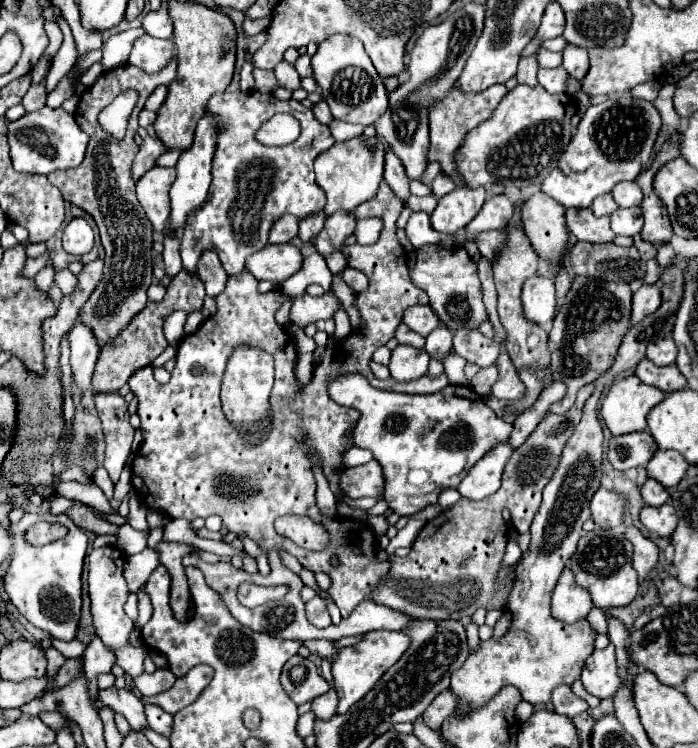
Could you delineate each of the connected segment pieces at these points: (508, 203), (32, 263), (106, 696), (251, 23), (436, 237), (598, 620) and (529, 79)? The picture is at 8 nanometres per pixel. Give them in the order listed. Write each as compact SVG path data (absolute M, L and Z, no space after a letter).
M500 194L500 196L490 196L482 210L478 212L478 216L466 226L466 240L474 242L474 238L480 232L488 232L488 230L500 230L508 224L508 220L512 218L514 212L514 204L508 196Z
M46 252L46 256L40 256L40 258L36 258L36 260L28 258L22 276L30 276L30 278L34 278L34 276L46 266L46 262L50 262L50 254L48 254L48 252Z
M108 688L108 690L100 690L98 700L102 700L106 706L110 706L114 712L120 712L126 716L126 720L130 722L132 730L144 732L148 730L148 720L144 714L144 704L128 690L118 690L118 688Z
M246 16L242 28L244 28L244 32L246 32L248 36L254 36L254 34L258 34L258 32L264 32L264 30L268 28L268 24L270 24L270 18L258 18L258 20L256 20L256 18Z
M414 212L410 216L406 226L406 236L414 248L422 248L424 244L436 244L442 240L442 236L432 228L430 216L424 212Z
M592 608L592 612L588 614L586 620L590 622L590 628L594 628L596 634L606 634L606 630L608 630L608 622L606 622L606 616L604 616L602 610Z
M536 54L532 56L524 56L520 60L520 66L518 66L518 82L520 84L528 84L528 86L536 86L536 72L538 72L538 60L536 60Z

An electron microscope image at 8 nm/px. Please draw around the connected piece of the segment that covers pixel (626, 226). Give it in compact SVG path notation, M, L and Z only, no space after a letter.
M618 208L612 216L612 230L618 236L636 236L642 230L642 212L640 208Z

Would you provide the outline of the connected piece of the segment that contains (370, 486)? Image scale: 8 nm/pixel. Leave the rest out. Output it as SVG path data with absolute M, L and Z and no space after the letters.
M376 460L358 466L358 468L348 468L342 474L340 486L350 498L364 498L364 496L374 496L380 498L384 494L384 476Z

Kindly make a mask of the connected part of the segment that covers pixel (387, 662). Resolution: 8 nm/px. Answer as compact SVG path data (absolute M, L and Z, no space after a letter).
M374 630L364 634L364 638L348 648L338 648L334 642L328 640L312 640L304 642L304 646L318 654L320 660L330 660L332 662L332 676L334 676L334 688L338 690L338 712L346 714L352 704L356 704L362 696L366 696L374 684L388 672L400 656L408 650L408 636L404 632L388 632L388 630Z

